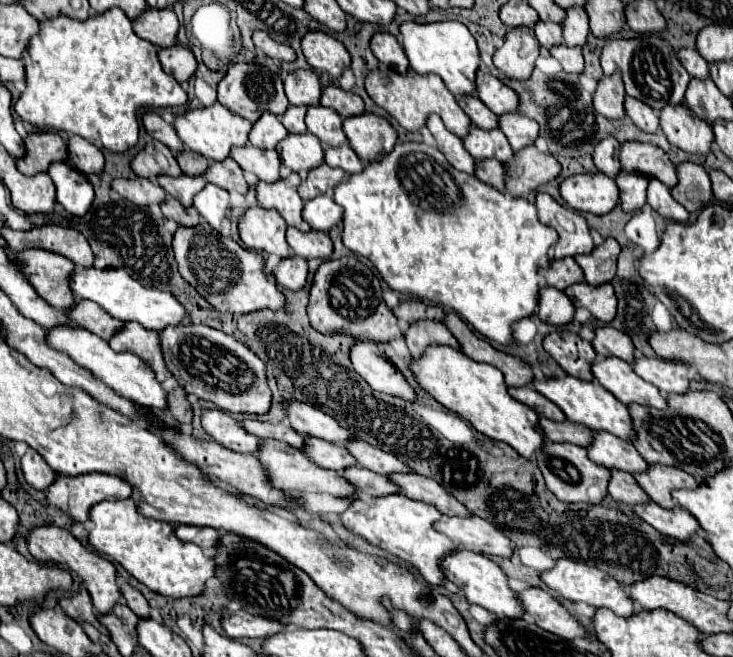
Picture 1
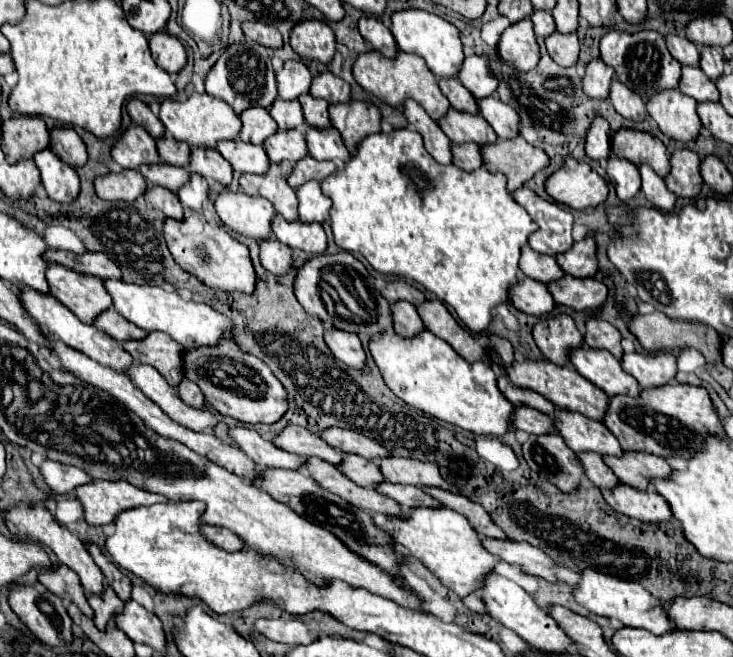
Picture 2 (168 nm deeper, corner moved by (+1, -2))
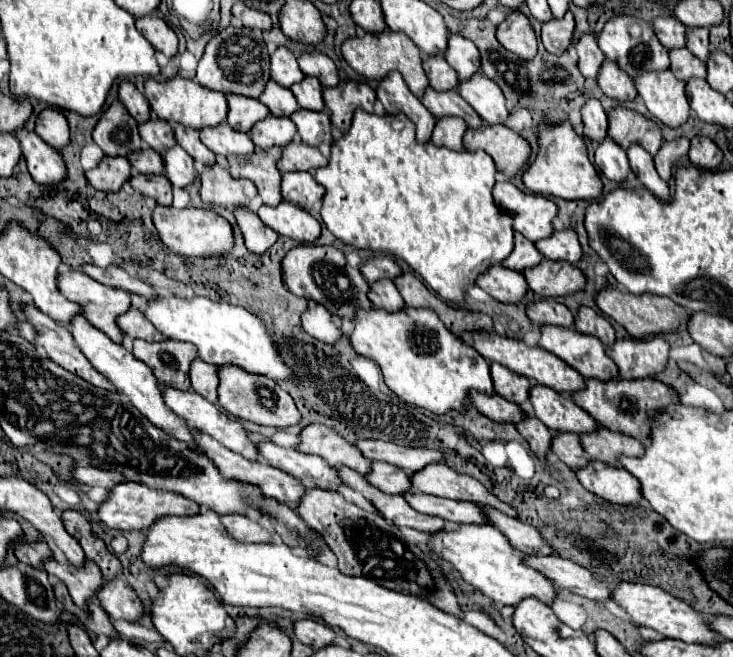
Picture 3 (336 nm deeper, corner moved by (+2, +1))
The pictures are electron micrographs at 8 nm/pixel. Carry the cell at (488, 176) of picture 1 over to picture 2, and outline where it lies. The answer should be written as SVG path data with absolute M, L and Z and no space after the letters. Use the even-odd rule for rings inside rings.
M453 143L453 163L463 169L463 171L477 171L483 167L483 159L481 159L481 151L475 143L463 143L463 145L455 145Z

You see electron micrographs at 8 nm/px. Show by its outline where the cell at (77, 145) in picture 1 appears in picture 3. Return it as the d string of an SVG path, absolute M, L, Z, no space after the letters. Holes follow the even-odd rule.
M46 108L36 118L36 134L50 146L62 148L70 142L68 122L60 110Z

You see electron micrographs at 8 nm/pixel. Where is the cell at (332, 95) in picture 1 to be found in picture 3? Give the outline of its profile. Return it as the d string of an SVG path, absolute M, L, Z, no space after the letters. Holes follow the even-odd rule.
M300 52L298 64L306 76L316 76L322 86L336 86L340 82L336 64L322 52Z

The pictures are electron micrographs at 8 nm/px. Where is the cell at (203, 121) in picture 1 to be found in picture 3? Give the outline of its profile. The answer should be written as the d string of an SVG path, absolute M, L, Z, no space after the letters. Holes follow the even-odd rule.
M172 76L170 80L162 80L162 82L148 78L144 86L146 86L144 96L148 98L152 112L166 122L184 124L184 126L200 130L200 128L206 128L206 126L218 126L226 120L226 114L228 114L226 96L216 92L216 90L204 88L194 80L188 80L188 78L182 78L182 76Z

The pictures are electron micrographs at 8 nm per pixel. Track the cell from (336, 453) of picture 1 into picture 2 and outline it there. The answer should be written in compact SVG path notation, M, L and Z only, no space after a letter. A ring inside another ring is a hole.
M345 453L343 461L339 465L339 471L361 487L371 487L371 485L377 485L383 481L383 475L379 471L377 461L357 457L357 455L349 455L349 453Z

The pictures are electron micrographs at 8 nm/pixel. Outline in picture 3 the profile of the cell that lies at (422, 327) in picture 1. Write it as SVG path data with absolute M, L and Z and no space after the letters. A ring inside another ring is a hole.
M378 280L378 284L370 284L368 298L374 306L386 308L388 312L398 312L404 308L404 300L392 280Z

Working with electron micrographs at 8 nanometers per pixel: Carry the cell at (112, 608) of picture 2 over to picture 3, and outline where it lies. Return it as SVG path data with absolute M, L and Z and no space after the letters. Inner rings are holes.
M46 558L44 570L68 586L68 592L70 592L74 604L80 608L84 608L86 600L90 596L94 596L96 590L102 586L100 568L92 560L86 560L84 566L76 568L72 564L60 564L54 558Z

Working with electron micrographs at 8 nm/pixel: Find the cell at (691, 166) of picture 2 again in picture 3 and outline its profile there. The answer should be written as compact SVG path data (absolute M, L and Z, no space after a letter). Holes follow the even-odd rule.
M684 136L674 138L670 142L664 142L660 146L658 154L654 156L654 164L656 164L656 170L658 170L662 180L670 180L672 168L682 160L682 156L688 154L688 148L690 148L690 140Z

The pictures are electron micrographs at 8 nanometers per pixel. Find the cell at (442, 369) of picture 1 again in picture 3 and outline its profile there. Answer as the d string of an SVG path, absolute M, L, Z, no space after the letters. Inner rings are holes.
M372 306L370 310L356 310L356 318L352 320L354 328L350 332L350 344L356 354L372 358L384 374L384 382L388 388L400 396L408 404L422 406L434 414L444 414L446 410L464 410L468 404L468 390L476 388L480 392L492 394L494 386L490 380L490 364L468 344L464 344L456 334L452 334L442 320L432 312L432 308L408 308L404 306L400 312L388 312L384 308Z

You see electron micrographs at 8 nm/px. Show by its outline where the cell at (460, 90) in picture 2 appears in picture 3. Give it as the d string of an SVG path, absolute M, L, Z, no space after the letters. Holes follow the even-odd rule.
M422 56L422 66L434 90L456 90L458 76L444 56Z

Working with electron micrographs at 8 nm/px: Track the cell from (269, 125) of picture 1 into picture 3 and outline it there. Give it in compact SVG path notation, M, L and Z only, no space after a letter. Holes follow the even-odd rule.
M226 96L228 100L228 124L234 130L248 132L258 120L268 116L268 108L258 100L244 98L244 96Z

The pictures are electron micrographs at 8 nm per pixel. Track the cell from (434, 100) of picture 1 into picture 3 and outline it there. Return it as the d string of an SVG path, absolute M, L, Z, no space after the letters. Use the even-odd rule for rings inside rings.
M384 30L380 34L360 34L360 36L354 36L354 38L346 38L346 42L342 44L342 58L364 78L368 80L382 80L388 72L392 70L398 70L408 88L412 90L414 96L422 98L424 90L428 88L428 78L422 70L422 56L420 56L420 50L416 48L416 44L412 44L408 40L408 36L404 36L402 32L392 32L392 30Z

